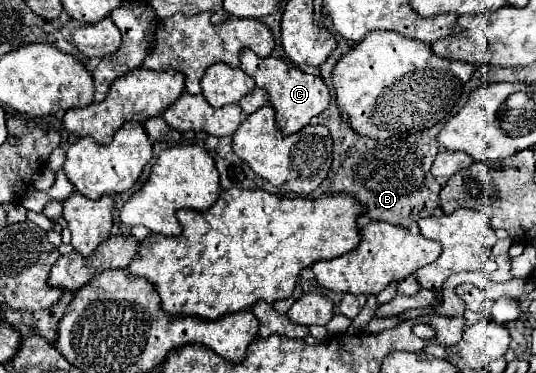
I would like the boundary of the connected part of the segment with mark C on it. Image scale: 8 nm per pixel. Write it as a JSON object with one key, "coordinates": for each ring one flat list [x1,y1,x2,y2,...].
{"coordinates":[[242,50,240,54,240,68,250,74,256,80,256,86,266,90,270,96,270,104,276,110,276,126,282,134,294,134,302,130,314,116,322,114,330,104,330,92,328,86,322,82,320,76,302,72,294,64,282,60,282,58,260,58,254,56,250,50]]}

